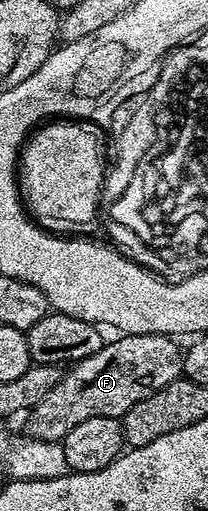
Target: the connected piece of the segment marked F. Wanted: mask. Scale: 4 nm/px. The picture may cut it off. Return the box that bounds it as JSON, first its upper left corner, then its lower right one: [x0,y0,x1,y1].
[25,334,184,442]

